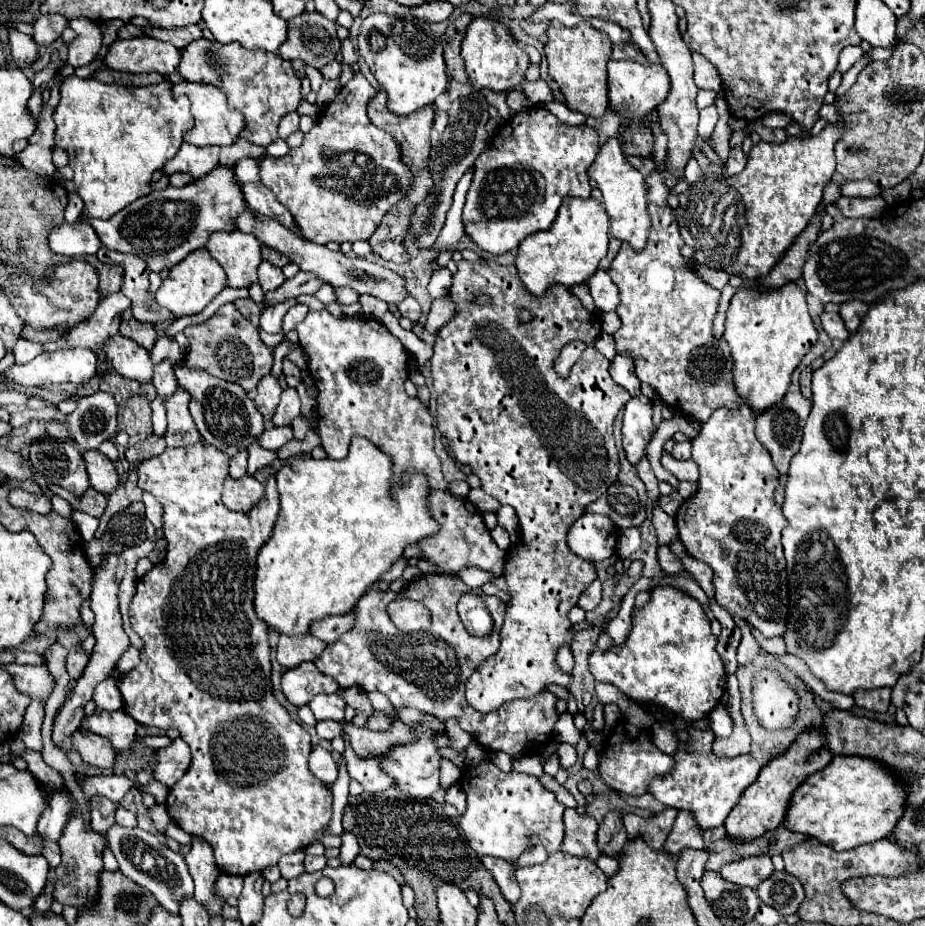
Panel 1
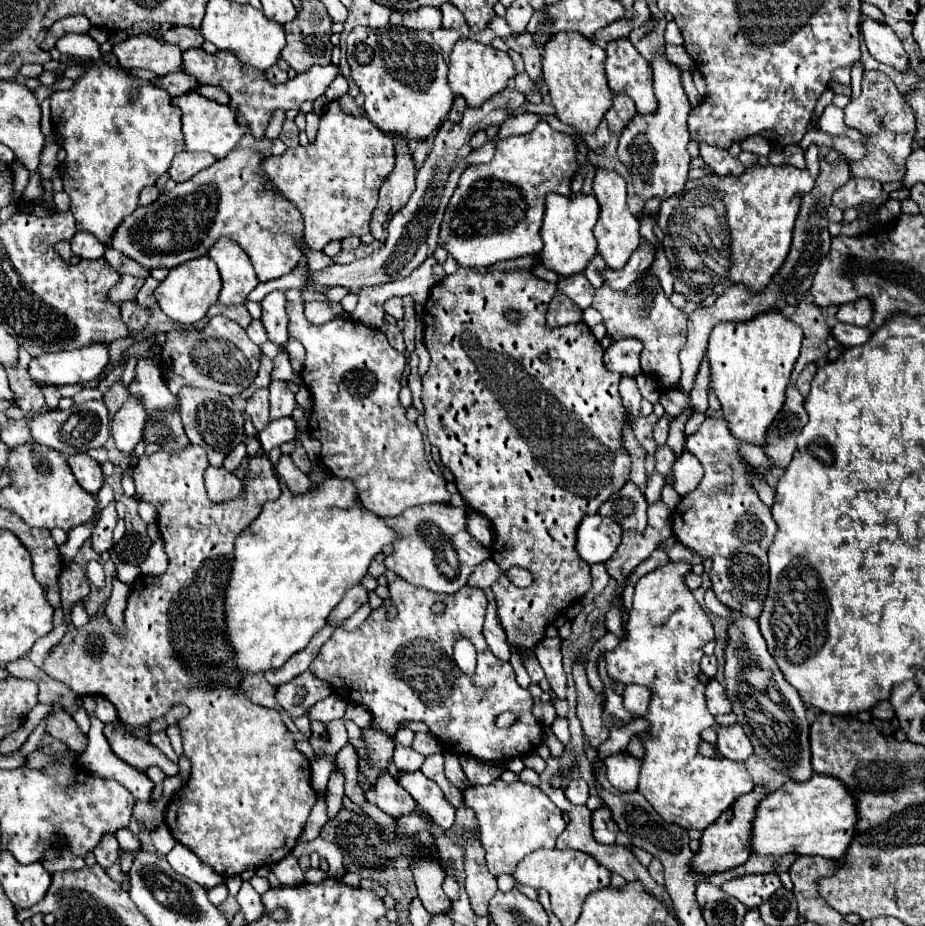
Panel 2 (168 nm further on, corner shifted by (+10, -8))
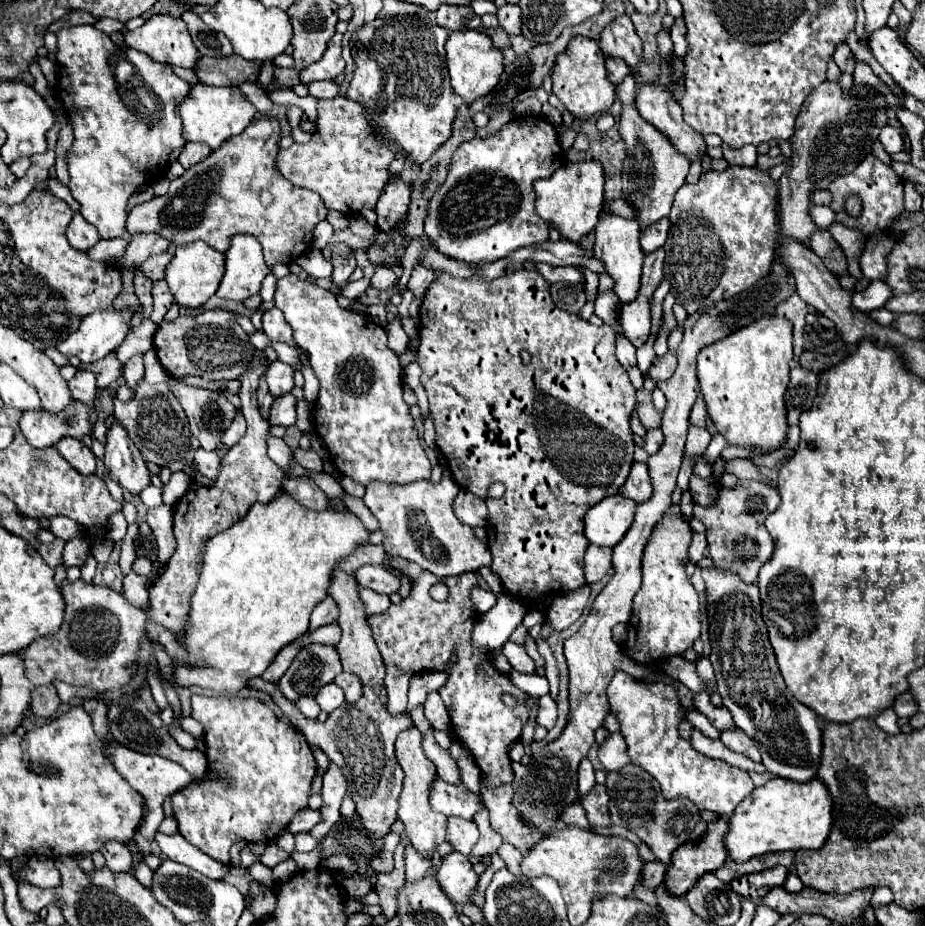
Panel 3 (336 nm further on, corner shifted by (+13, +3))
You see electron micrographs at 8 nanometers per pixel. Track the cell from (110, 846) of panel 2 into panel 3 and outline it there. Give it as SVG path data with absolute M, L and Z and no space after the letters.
M106 842L100 850L106 858L106 866L112 872L130 872L130 852L120 842Z

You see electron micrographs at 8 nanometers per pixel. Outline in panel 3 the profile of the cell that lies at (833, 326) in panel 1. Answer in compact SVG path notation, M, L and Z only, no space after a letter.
M886 308L874 310L874 312L870 312L870 316L872 316L876 322L880 322L882 326L892 326L892 324L894 324L894 318L896 318L896 314L890 312L890 310L886 310Z

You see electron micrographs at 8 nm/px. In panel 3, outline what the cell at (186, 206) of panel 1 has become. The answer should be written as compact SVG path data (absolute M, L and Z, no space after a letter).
M262 116L260 120L252 122L240 136L230 138L224 142L218 150L214 150L204 162L188 168L184 176L176 178L170 184L170 192L158 198L152 198L144 204L138 204L132 208L128 214L128 224L126 230L130 234L136 232L158 232L160 236L168 238L174 244L190 244L196 240L202 240L216 248L218 252L226 252L230 246L230 238L234 234L250 234L254 236L262 248L264 248L264 258L266 264L272 268L274 264L292 264L296 262L308 248L312 232L316 224L328 214L322 198L306 188L294 186L288 182L282 174L274 170L276 164L276 154L278 154L278 142L280 142L280 122L270 116Z

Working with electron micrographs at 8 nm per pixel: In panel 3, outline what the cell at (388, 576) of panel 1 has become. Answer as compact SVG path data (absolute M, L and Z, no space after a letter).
M328 624L312 633L306 632L302 638L294 640L296 644L310 644L314 642L336 646L341 639L342 631L339 625Z

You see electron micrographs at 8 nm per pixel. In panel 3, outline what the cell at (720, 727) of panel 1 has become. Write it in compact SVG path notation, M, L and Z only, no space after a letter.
M686 710L686 720L694 726L694 728L698 728L704 736L708 736L708 738L712 738L712 740L718 740L720 738L720 732L710 724L710 720L704 716L704 714L700 714L698 710Z

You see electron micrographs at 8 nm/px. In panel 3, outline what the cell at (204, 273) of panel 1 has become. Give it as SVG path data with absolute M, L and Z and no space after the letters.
M194 242L188 246L178 246L174 260L166 268L166 282L170 286L170 292L174 294L176 302L184 308L200 308L214 296L218 290L218 284L224 276L224 254L218 250L212 250L212 246L204 242Z

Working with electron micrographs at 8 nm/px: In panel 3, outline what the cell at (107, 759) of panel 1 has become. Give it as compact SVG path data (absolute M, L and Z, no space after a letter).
M52 684L34 688L32 700L30 700L30 710L32 710L36 716L48 718L50 712L56 712L58 706L60 706L60 698L58 698L56 688L54 688Z

